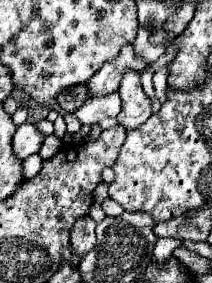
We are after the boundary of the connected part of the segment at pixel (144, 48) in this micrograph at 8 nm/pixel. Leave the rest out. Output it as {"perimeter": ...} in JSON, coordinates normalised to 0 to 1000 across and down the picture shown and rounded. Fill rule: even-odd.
{"perimeter":[[[651,110],[632,145],[646,201],[712,223],[778,187],[778,166],[717,166],[698,145],[698,110]]]}

